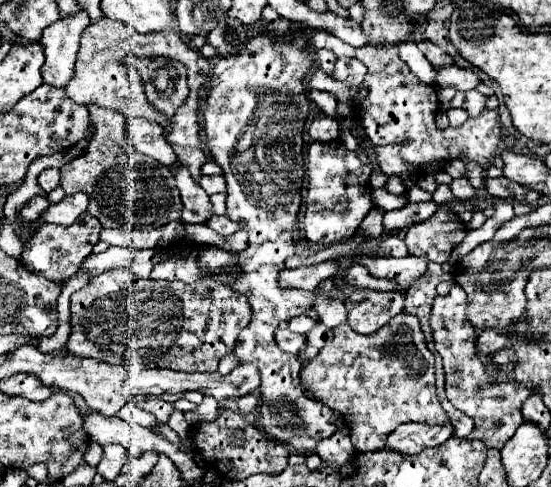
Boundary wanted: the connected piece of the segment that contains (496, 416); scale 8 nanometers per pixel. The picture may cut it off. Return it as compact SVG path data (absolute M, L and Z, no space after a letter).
M453 282L451 292L447 296L437 296L433 310L431 310L431 330L435 340L435 350L443 356L445 376L447 376L447 398L449 402L465 412L475 422L475 430L469 436L471 440L481 440L487 448L501 450L505 442L515 434L515 430L521 426L521 404L525 398L531 396L527 388L519 388L519 384L511 384L511 380L505 378L505 368L513 362L513 352L503 350L495 354L495 364L501 368L501 376L497 382L489 382L483 364L475 358L475 328L465 318L465 304L467 296L463 288Z

